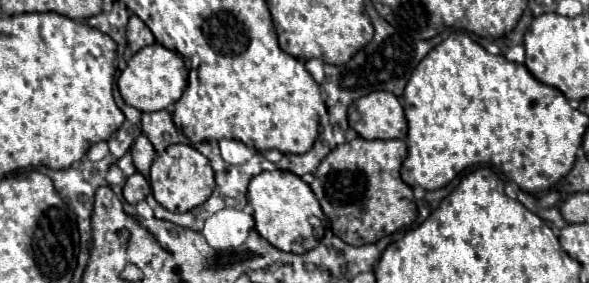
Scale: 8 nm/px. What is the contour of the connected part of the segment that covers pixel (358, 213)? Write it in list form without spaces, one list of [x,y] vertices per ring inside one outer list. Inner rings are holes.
[[[356,137],[350,143],[334,147],[318,165],[312,181],[312,191],[320,201],[320,207],[328,219],[330,229],[334,235],[338,235],[348,245],[366,245],[374,243],[386,235],[392,235],[394,231],[410,225],[416,219],[416,203],[412,197],[412,189],[400,179],[400,165],[406,157],[406,143],[398,139],[382,141],[366,141],[362,137]]]

